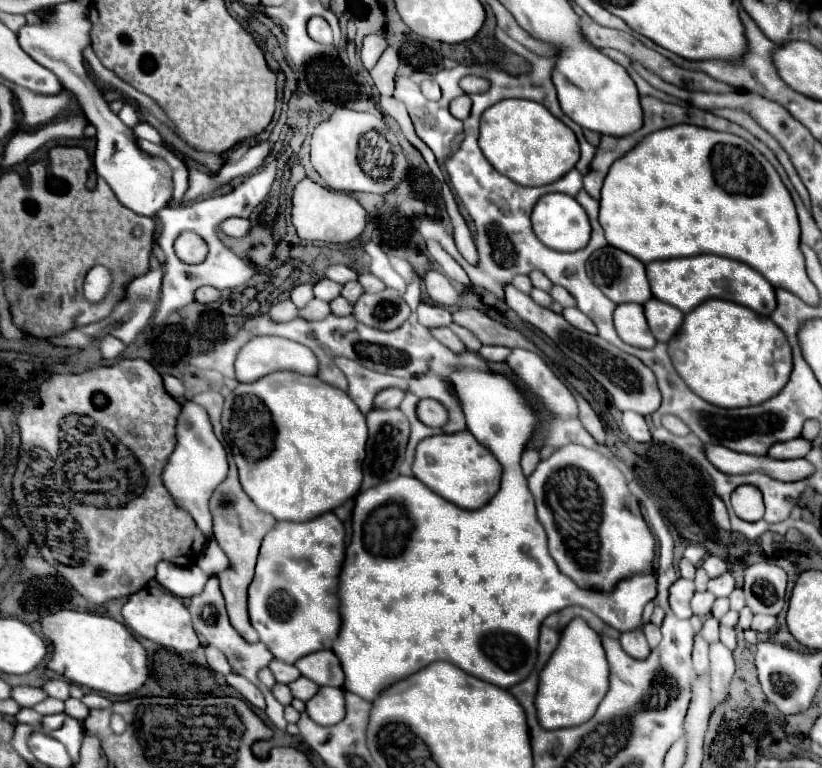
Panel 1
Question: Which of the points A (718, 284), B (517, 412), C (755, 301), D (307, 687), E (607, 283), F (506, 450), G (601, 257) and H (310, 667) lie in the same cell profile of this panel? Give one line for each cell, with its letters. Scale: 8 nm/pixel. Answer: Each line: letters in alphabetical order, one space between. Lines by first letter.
A C
B F
D
E G
H

